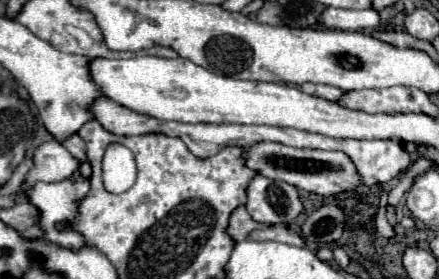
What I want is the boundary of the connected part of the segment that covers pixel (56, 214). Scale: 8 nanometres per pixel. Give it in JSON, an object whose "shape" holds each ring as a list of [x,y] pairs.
{"shape":[[[84,177],[64,179],[58,183],[36,183],[30,191],[26,191],[32,205],[36,205],[40,211],[40,227],[46,231],[46,241],[74,251],[84,245],[82,235],[62,235],[56,225],[74,221],[78,213],[78,201],[82,201],[88,191],[90,183]]]}

